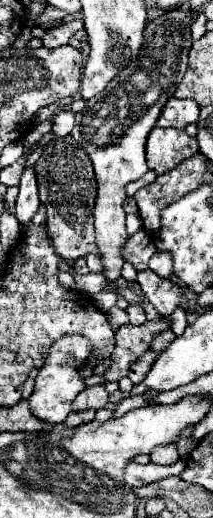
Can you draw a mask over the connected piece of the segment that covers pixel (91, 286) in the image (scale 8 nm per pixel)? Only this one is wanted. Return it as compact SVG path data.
M73 266L71 267L70 274L74 276L74 290L90 294L90 296L96 294L96 292L100 292L100 290L104 290L110 284L108 278L104 278L104 274L86 274L86 276L83 276L82 274L78 274Z

